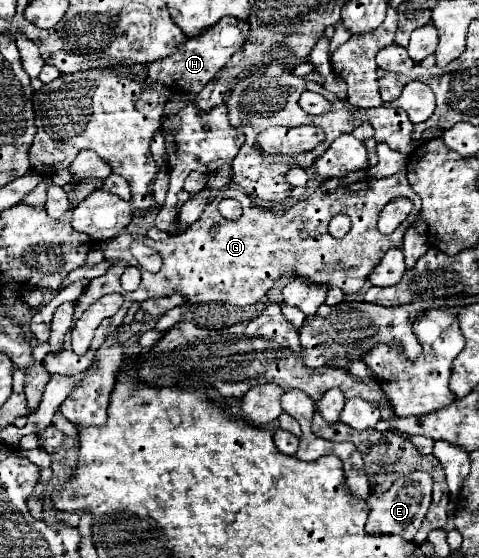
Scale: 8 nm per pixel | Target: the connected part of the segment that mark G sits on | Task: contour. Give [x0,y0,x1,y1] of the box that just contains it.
[42,169,420,375]

